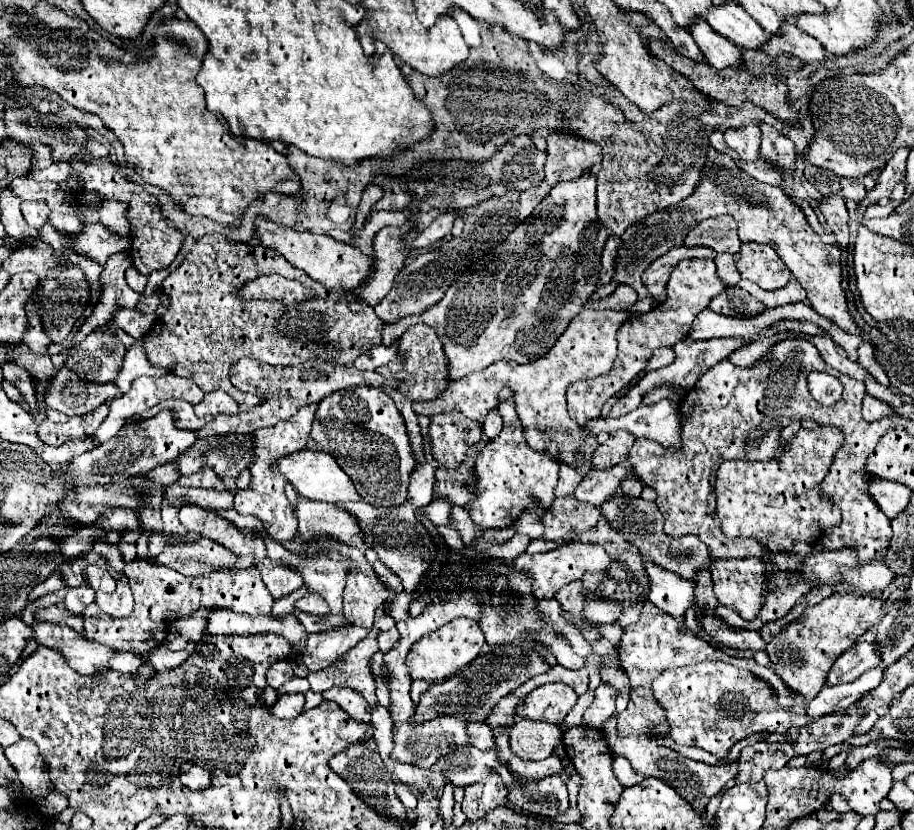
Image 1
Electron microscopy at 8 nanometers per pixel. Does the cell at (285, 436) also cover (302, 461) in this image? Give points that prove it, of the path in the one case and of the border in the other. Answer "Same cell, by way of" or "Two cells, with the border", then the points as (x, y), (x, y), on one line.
Two cells, with the border (277, 471), (276, 467), (278, 461), (280, 461), (281, 458), (284, 458), (289, 454), (297, 453), (299, 452), (299, 450), (304, 449)

